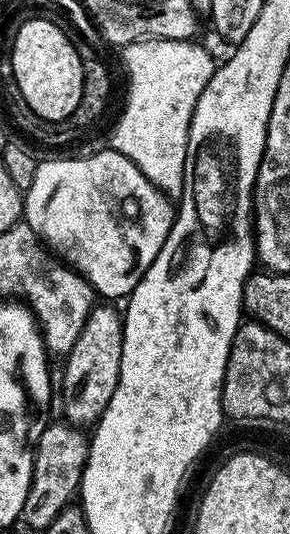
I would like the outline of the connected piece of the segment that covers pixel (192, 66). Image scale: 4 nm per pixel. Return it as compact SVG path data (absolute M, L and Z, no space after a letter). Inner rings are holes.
M139 39L137 43L130 43L123 48L124 67L128 70L128 104L124 107L124 112L120 115L120 120L116 123L116 128L112 131L111 150L122 153L122 157L126 157L130 161L134 161L134 165L138 165L138 169L145 177L151 181L158 190L164 192L169 197L179 197L184 188L184 166L186 165L186 153L188 152L188 134L190 133L190 121L194 117L194 109L198 105L198 97L202 97L202 89L206 89L206 85L210 81L210 77L218 66L217 60L212 60L212 55L197 41L189 41L186 39Z

